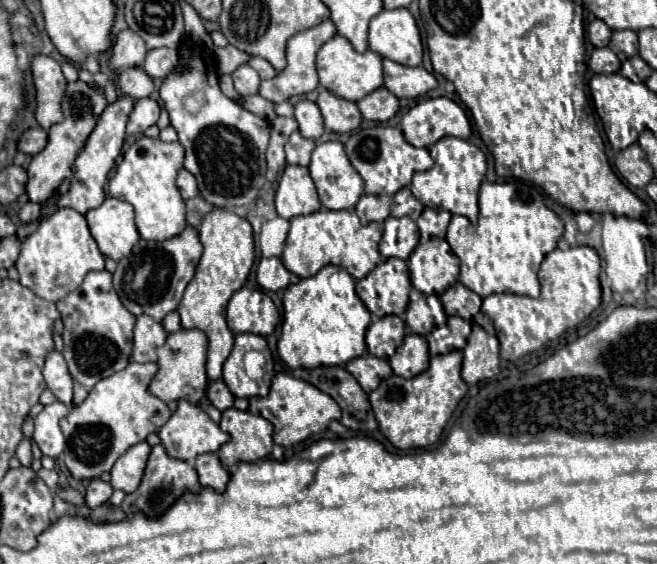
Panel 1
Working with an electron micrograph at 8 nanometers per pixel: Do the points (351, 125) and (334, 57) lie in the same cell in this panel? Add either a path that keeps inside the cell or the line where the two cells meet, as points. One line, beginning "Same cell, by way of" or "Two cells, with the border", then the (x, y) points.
Two cells, with the border (319, 88), (327, 89), (327, 91), (331, 91), (333, 95), (339, 96), (341, 99), (351, 100), (357, 103)

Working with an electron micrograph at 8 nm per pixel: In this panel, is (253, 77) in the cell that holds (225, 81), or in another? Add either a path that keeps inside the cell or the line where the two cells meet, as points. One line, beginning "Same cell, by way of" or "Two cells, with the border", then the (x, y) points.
Two cells, with the border (231, 74), (235, 89), (242, 98)

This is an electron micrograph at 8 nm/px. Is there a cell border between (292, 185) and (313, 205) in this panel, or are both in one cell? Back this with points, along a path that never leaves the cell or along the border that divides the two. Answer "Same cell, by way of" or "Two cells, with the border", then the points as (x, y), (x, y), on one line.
Same cell, by way of (302, 193)

